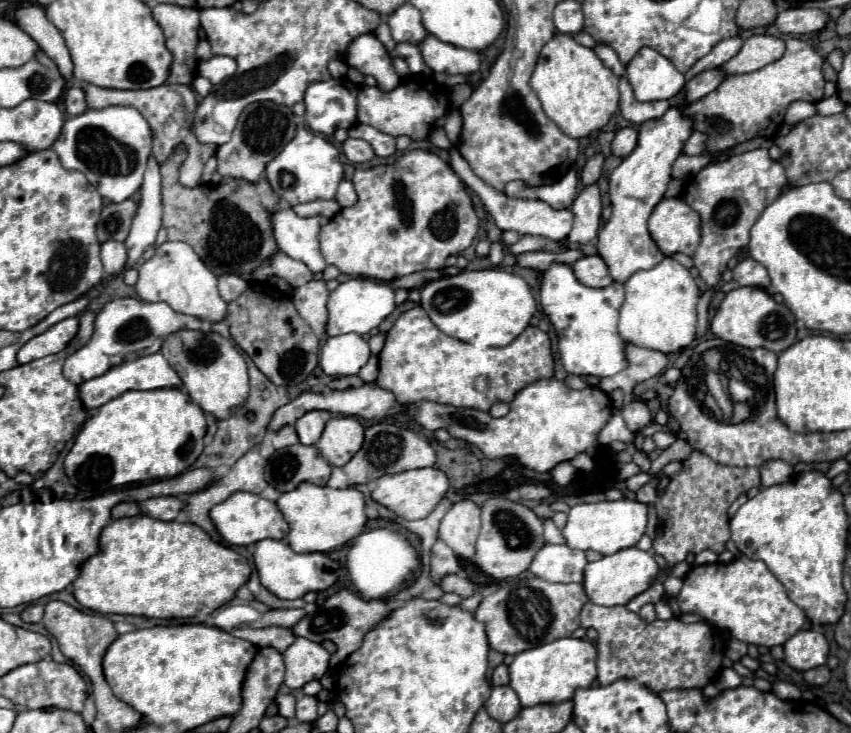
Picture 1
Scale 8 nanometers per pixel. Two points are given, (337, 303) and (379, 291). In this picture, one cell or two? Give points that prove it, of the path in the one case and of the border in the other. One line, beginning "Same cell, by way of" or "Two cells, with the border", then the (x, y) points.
Same cell, by way of (353, 302)

